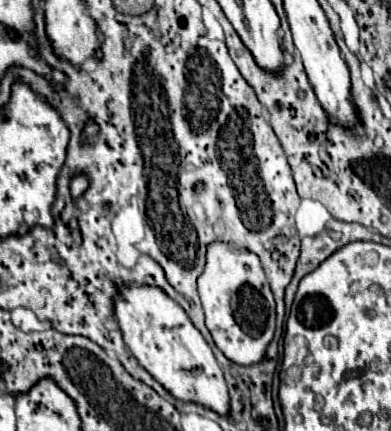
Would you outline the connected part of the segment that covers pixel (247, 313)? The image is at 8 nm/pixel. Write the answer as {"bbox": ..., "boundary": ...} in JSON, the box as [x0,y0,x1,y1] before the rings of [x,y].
{"bbox":[199,243,275,367],"boundary":[[[225,243],[209,245],[207,265],[199,277],[199,295],[205,311],[205,325],[223,355],[245,367],[261,363],[275,333],[275,299],[259,257],[249,251],[235,253]]]}

